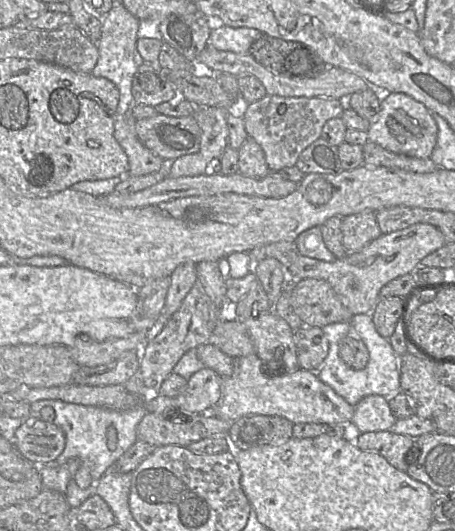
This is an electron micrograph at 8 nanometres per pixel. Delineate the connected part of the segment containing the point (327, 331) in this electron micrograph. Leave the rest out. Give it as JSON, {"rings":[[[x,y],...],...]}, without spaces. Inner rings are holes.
{"rings":[[[370,314],[354,315],[350,322],[326,325],[322,327],[322,331],[329,342],[329,351],[323,365],[315,372],[323,383],[331,387],[347,403],[355,406],[366,396],[380,395],[389,398],[400,391],[399,356],[393,351],[389,339],[376,331]],[[350,333],[360,337],[368,349],[369,361],[363,370],[349,368],[339,356],[339,342]]]}

